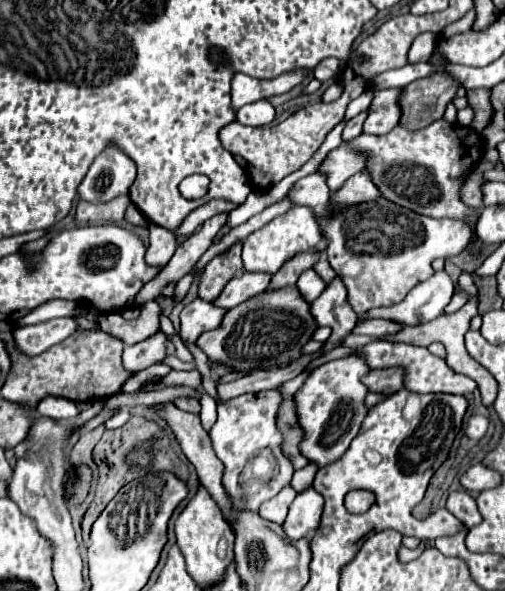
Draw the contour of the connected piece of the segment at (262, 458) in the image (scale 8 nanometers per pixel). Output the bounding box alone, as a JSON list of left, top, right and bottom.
[185,344,295,510]

